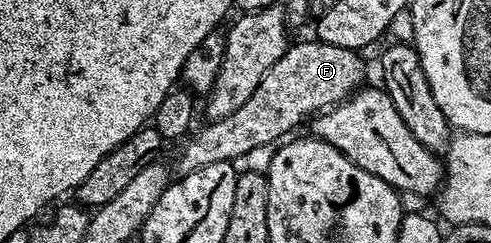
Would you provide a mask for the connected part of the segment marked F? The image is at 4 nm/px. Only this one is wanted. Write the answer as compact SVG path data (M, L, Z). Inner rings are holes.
M317 39L291 44L284 55L268 67L268 75L260 79L260 87L256 87L255 93L237 111L206 123L198 134L195 132L185 142L187 145L183 147L173 172L178 177L187 177L192 171L200 171L200 167L221 161L231 162L238 155L248 154L252 147L281 142L295 132L293 129L301 121L309 122L315 115L333 109L363 84L362 61L358 57L361 56L353 49L332 47L332 43Z

